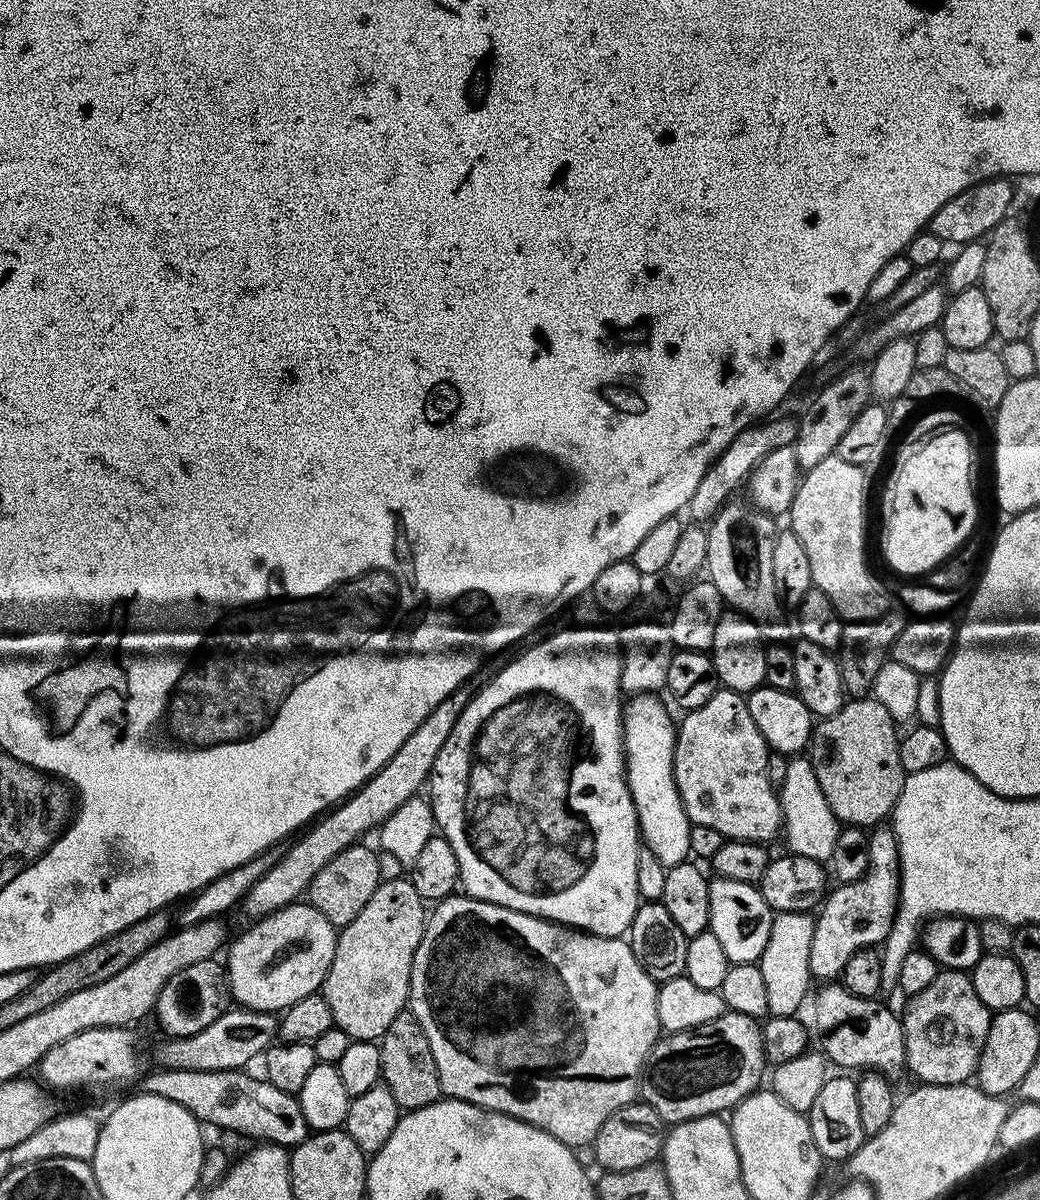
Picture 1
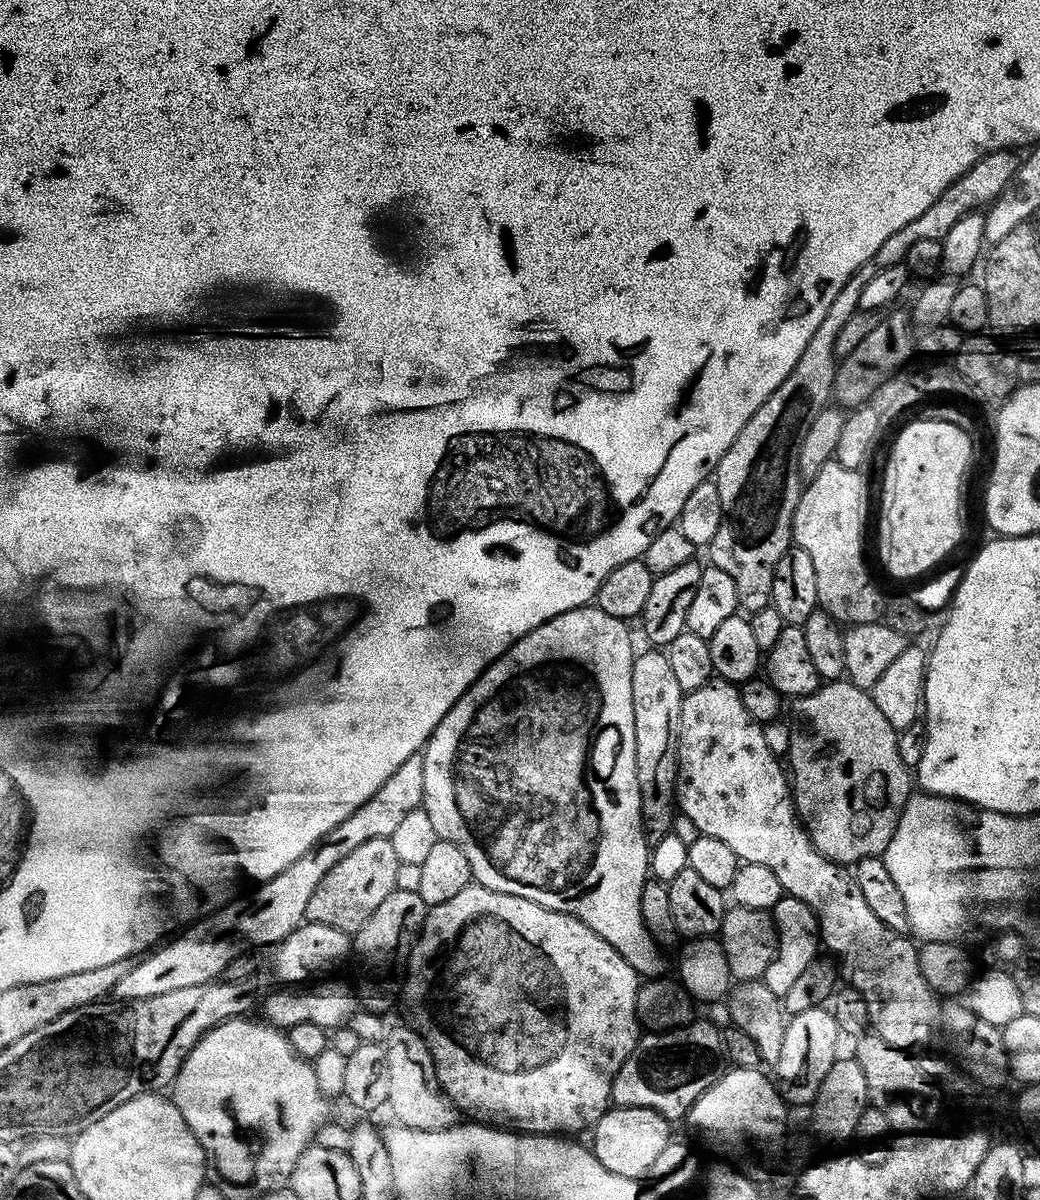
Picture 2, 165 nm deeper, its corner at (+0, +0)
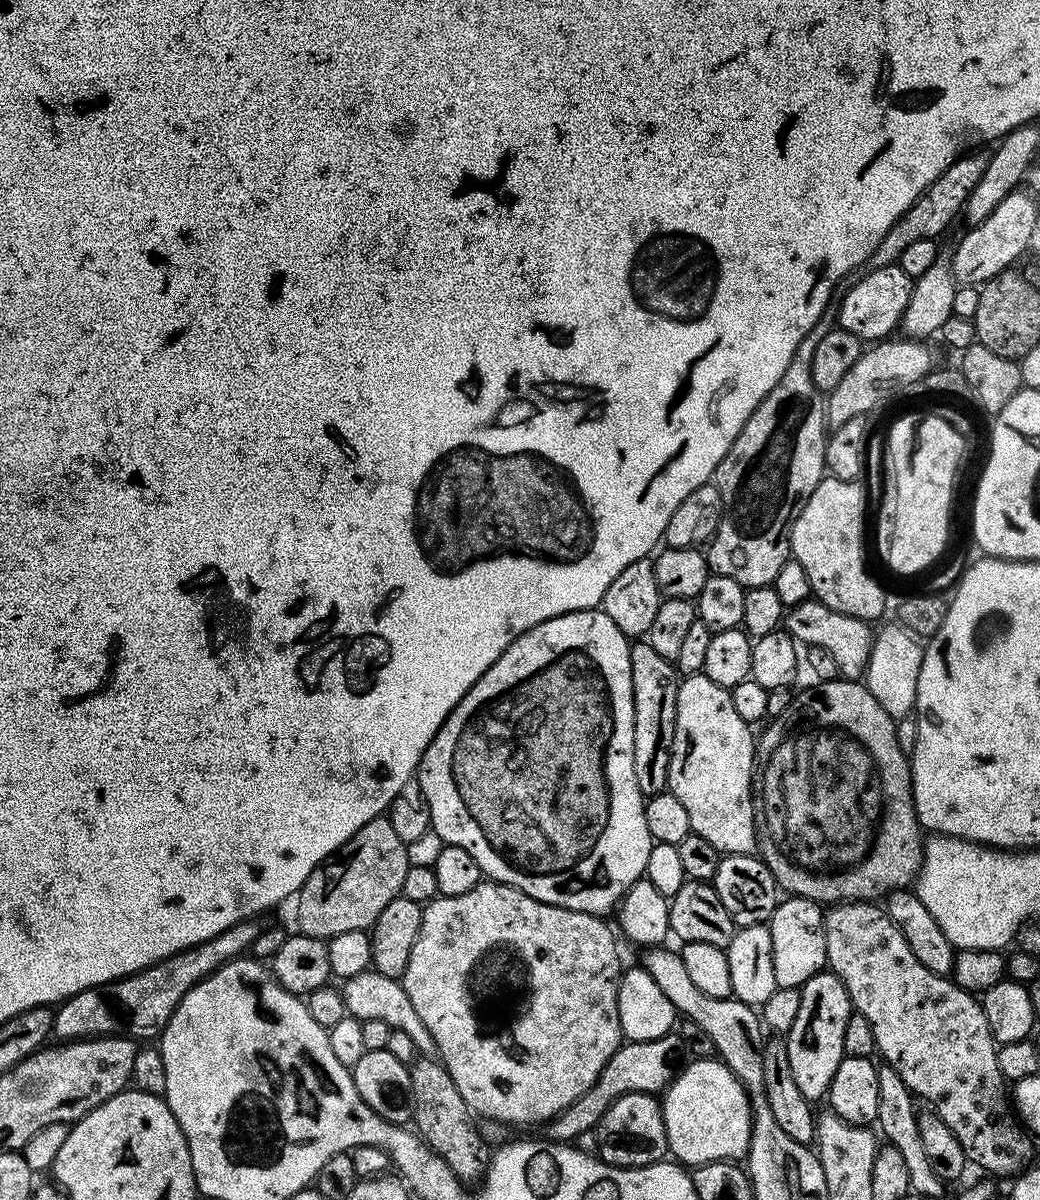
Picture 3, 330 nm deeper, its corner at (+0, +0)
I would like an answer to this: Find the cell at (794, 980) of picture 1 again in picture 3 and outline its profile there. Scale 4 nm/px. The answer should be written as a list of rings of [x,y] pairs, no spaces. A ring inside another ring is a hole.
[[[788,896],[777,903],[771,920],[767,921],[774,946],[774,978],[777,988],[801,989],[814,974],[825,971],[826,938],[824,937],[825,909],[814,900]]]

